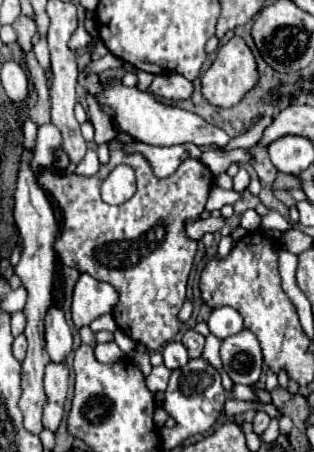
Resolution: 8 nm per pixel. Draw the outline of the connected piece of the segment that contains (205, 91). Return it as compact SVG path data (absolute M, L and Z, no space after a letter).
M232 37L226 45L220 47L218 57L214 59L212 67L202 75L202 95L218 107L232 107L236 103L240 103L240 97L244 97L244 93L248 89L252 89L252 85L256 85L256 77L258 77L258 69L256 69L256 61L252 51L248 49L248 45L244 43L242 37Z

